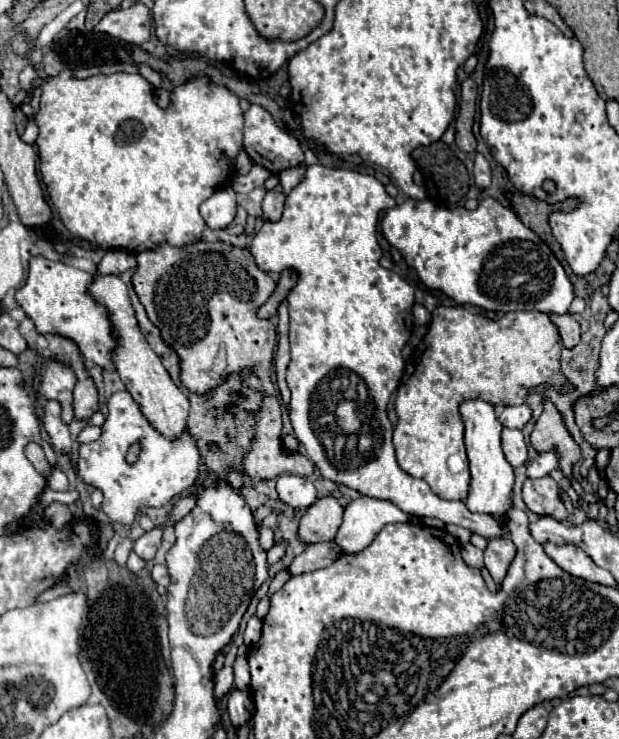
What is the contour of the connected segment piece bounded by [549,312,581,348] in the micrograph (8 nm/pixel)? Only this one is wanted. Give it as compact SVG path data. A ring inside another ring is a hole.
M551 312L549 314L551 322L557 326L559 334L561 334L561 340L563 340L563 346L565 348L573 348L577 342L579 342L579 322L567 312L567 314L555 314Z

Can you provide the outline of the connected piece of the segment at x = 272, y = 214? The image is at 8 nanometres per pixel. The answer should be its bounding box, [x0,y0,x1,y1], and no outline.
[263,190,287,220]

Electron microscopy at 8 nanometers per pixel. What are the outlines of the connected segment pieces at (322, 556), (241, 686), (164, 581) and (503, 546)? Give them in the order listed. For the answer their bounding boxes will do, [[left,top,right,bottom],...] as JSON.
[[287,542,341,576],[235,658,251,690],[149,564,169,586],[485,536,515,586]]

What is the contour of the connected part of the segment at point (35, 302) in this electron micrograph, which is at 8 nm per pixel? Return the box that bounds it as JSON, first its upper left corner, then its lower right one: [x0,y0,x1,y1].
[15,256,119,372]

